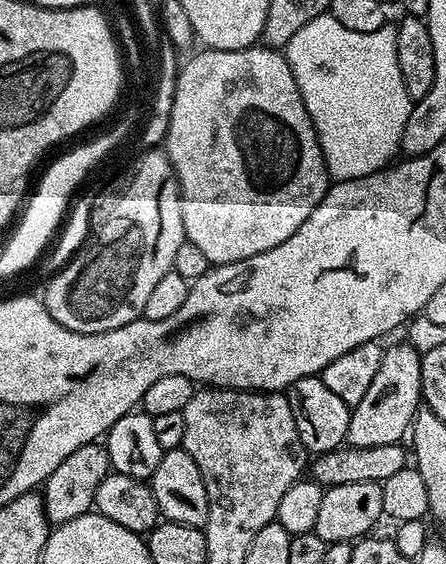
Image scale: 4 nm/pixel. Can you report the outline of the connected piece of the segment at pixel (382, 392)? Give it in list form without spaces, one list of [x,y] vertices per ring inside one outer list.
[[[387,344],[383,350],[381,366],[373,377],[365,398],[350,409],[346,443],[352,448],[368,448],[369,446],[385,446],[400,443],[408,435],[416,412],[420,411],[423,399],[421,386],[422,355],[411,344]]]

